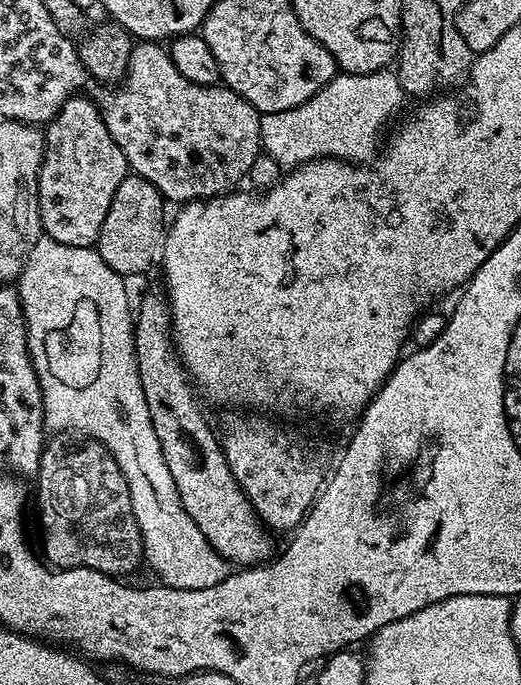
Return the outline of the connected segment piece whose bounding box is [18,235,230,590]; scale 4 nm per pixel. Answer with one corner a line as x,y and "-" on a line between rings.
41,235
39,242
30,250
30,258
22,270
18,281
20,305
24,311
24,321
28,327
28,353
32,359
34,370
38,374
38,382
44,399
44,426
52,434
79,434
89,440
96,440
104,445
104,449
118,462
122,474
126,478
126,486
130,490
130,506
134,510
134,518
138,522
138,530
144,537
143,559
154,571
160,575
159,583
170,588
185,588
198,590
218,586
218,582
225,580
230,574
228,561
221,558
206,542
202,530
194,526
194,518
186,514
182,502
178,498
178,490
174,486
174,478
170,478
170,466
166,466
166,458
162,458
162,446
158,446
158,434
154,434
154,426
150,422
150,410
146,406
146,394
142,390
142,382
136,365
136,347
134,346
134,312
128,309
128,288
125,277
118,275
106,262
102,262
100,253
95,247
83,248
82,246
66,246
62,242
54,242
49,236

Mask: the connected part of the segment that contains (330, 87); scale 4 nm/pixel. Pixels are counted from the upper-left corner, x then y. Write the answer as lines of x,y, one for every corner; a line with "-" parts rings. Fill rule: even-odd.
395,71
353,76
340,72
330,83
322,86
314,98
302,102
302,106
294,106
294,110
263,113
260,118
260,142
263,151
269,152
284,170
321,158
368,162
381,147
380,135
388,120
395,121
401,115
399,112
404,100
406,93

